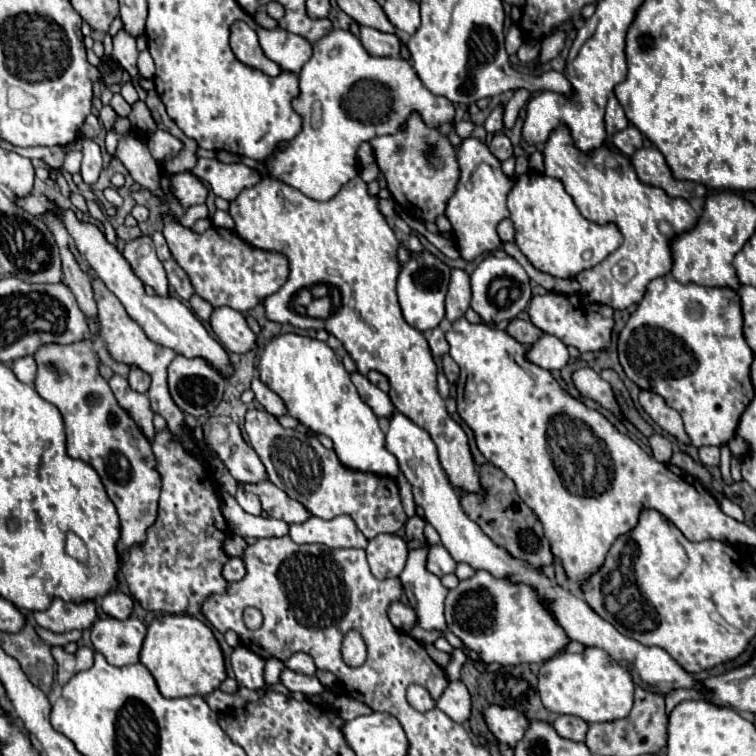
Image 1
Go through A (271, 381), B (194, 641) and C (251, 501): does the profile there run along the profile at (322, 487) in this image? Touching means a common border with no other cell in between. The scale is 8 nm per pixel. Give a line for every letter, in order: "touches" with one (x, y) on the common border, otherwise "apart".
A: touches (360, 469)
B: apart
C: apart

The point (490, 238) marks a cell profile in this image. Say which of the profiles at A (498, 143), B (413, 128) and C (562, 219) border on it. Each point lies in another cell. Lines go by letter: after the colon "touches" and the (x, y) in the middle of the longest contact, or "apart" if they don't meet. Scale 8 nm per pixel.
A: touches (493, 153)
B: touches (456, 183)
C: touches (507, 196)

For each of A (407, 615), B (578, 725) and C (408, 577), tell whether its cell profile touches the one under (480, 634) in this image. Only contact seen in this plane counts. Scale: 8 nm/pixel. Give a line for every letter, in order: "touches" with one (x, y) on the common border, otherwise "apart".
A: apart
B: apart
C: touches (444, 610)

